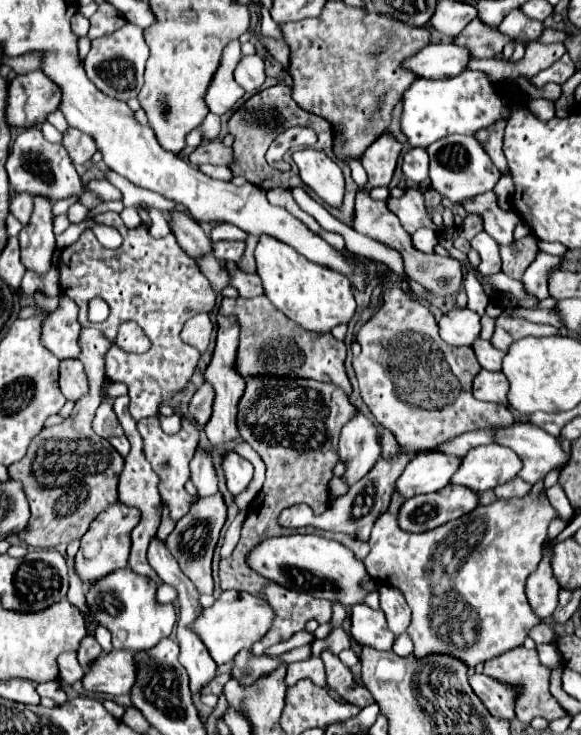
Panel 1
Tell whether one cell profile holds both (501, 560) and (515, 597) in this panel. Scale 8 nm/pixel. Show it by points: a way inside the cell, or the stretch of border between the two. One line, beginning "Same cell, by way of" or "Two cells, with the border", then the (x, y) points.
Same cell, by way of (507, 579)

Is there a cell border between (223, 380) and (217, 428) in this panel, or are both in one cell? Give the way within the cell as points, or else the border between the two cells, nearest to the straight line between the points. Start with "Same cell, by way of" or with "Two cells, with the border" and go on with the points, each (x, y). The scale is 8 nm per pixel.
Same cell, by way of (223, 404)

